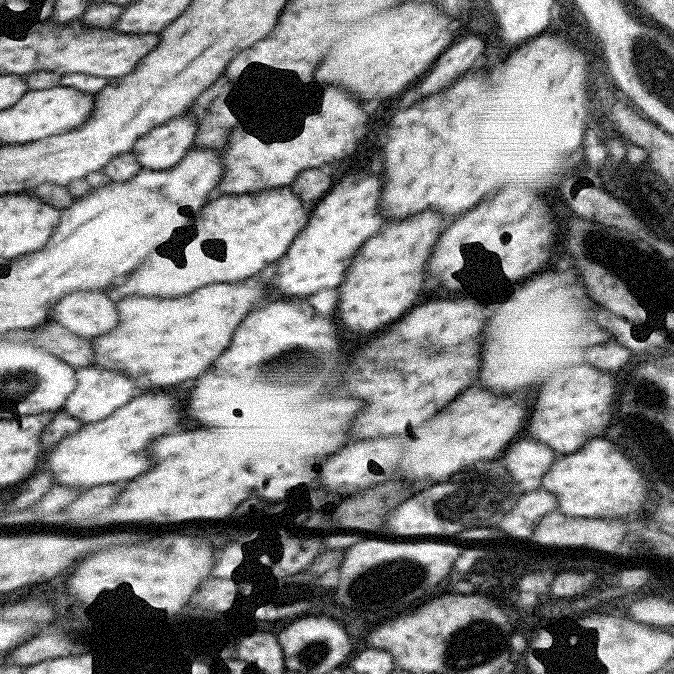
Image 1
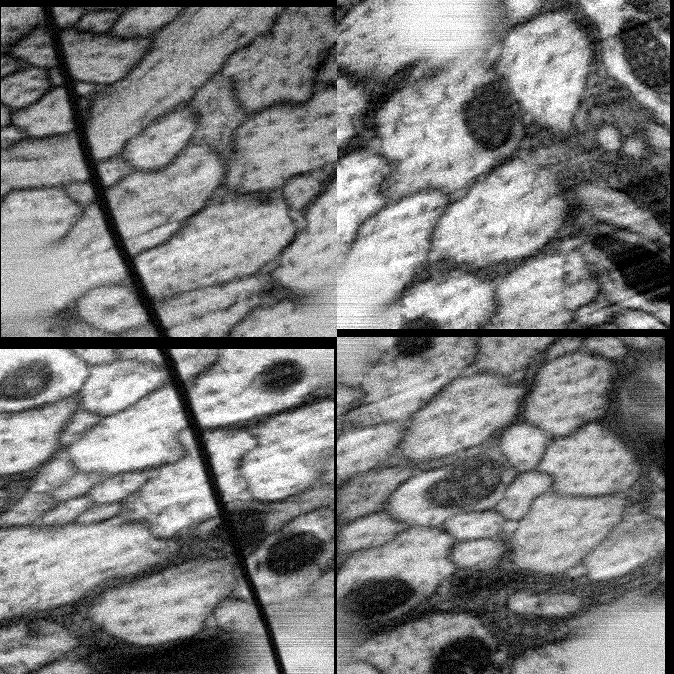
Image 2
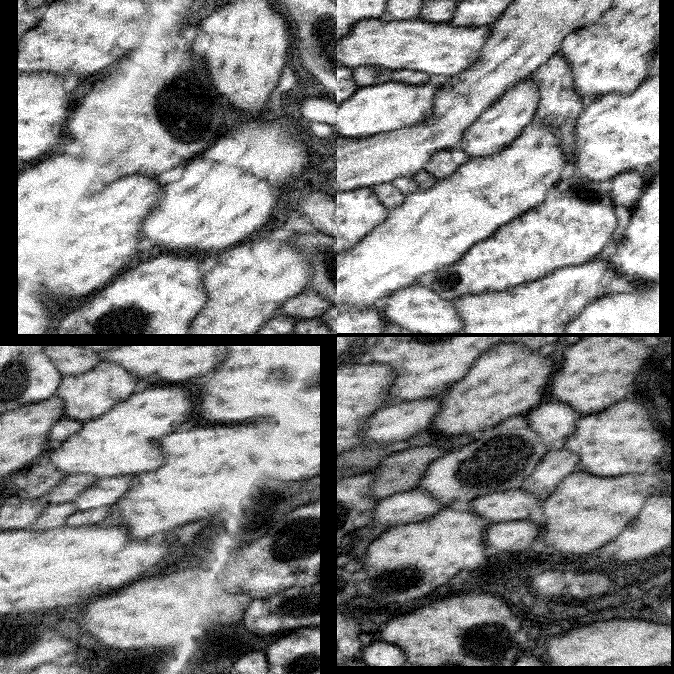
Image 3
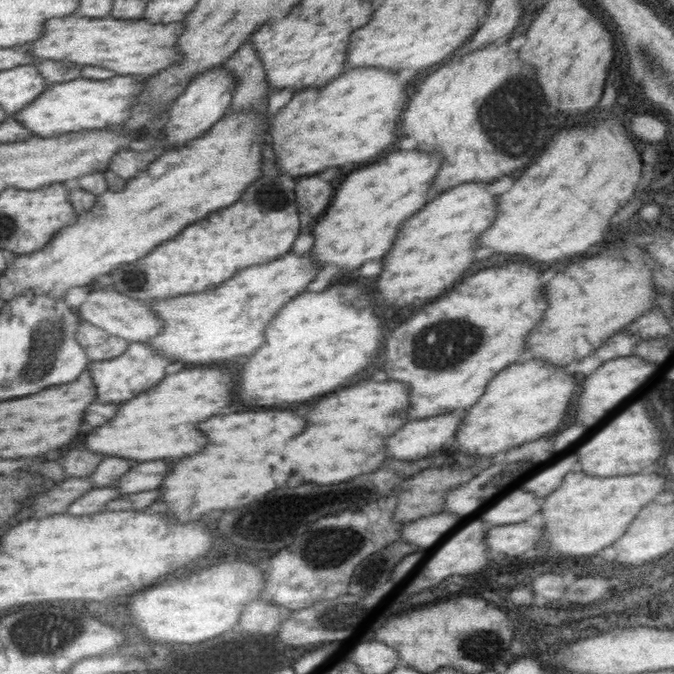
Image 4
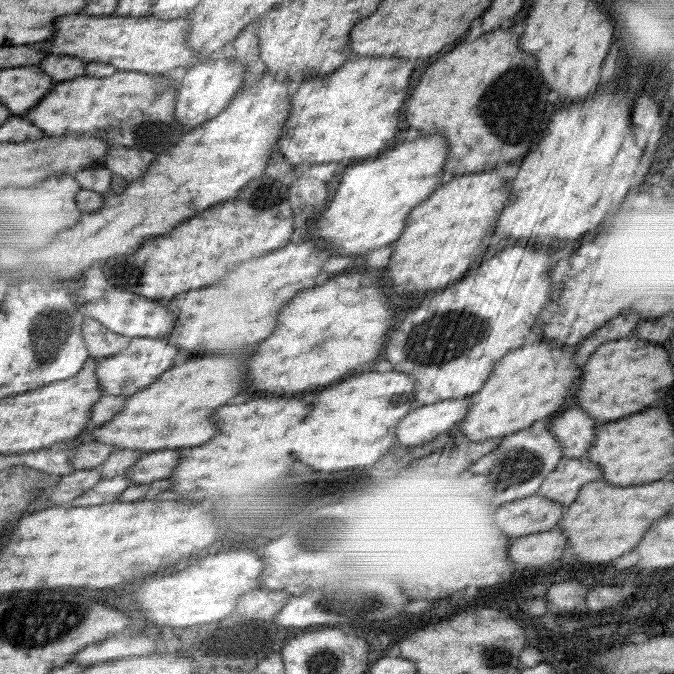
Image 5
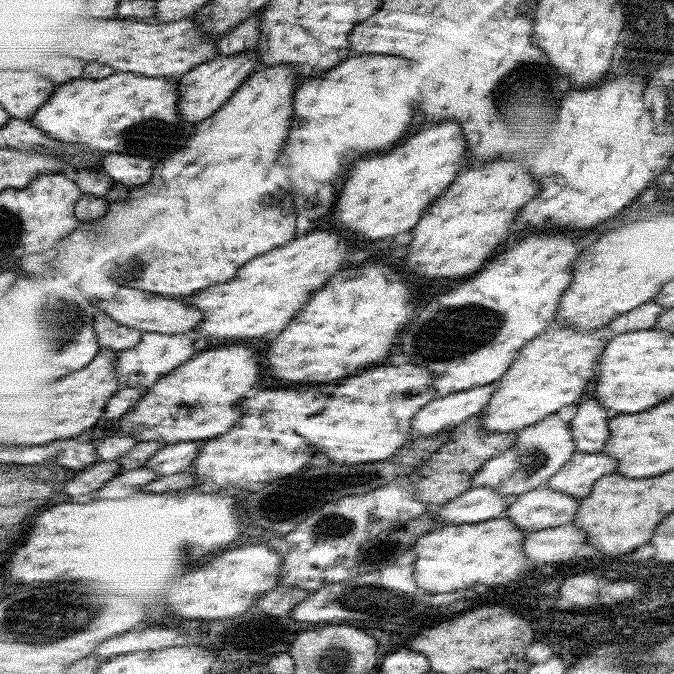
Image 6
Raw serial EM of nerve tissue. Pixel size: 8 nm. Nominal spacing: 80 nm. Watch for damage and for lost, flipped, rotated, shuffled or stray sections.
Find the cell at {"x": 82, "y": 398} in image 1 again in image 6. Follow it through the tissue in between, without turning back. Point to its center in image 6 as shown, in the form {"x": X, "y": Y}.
{"x": 157, "y": 355}

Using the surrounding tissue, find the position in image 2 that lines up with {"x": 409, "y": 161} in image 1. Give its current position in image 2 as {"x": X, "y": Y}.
{"x": 397, "y": 149}

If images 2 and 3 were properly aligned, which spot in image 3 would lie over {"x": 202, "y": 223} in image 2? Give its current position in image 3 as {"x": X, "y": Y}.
{"x": 532, "y": 215}

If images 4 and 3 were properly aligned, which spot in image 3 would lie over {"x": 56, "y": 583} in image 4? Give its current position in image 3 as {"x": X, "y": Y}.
{"x": 27, "y": 591}

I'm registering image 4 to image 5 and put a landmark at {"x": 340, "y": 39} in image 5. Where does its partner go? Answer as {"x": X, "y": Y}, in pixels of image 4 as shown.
{"x": 344, "y": 43}

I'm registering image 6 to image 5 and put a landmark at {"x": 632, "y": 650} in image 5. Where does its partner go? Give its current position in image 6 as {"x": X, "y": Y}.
{"x": 638, "y": 646}

